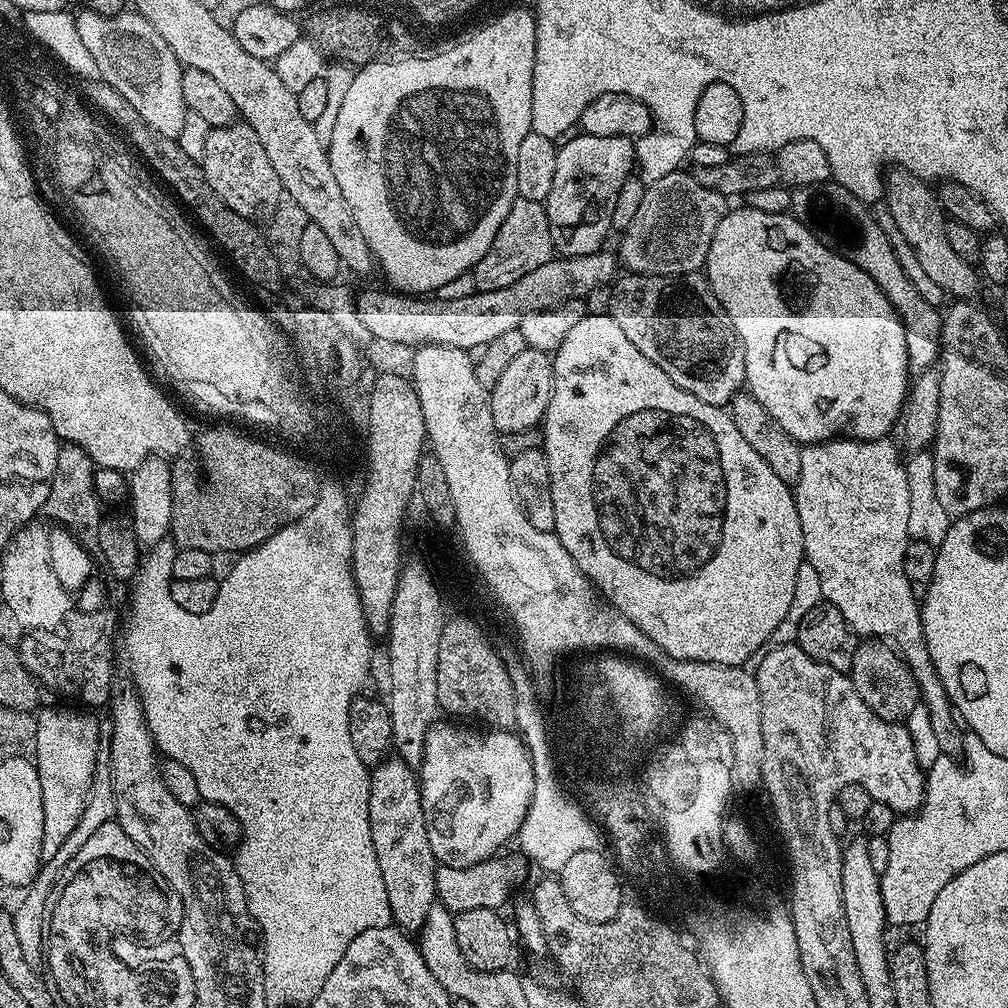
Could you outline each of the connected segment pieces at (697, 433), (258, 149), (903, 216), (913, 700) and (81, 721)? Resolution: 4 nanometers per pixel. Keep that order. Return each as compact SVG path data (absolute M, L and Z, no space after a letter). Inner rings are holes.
M586 314L582 322L577 322L570 329L570 334L566 334L562 346L558 346L552 356L554 390L542 421L542 451L550 472L555 534L566 554L574 558L578 570L586 574L600 595L626 618L630 618L630 622L634 622L634 626L638 626L638 630L642 630L650 642L662 646L666 654L690 662L747 665L747 660L752 655L755 657L768 644L770 634L774 634L782 618L786 618L790 602L794 599L794 577L798 575L798 566L806 560L802 522L798 522L798 506L793 489L782 482L782 478L778 478L778 474L774 474L774 470L770 470L762 458L758 458L758 453L746 443L746 438L738 434L738 426L734 426L723 407L702 402L702 398L694 398L694 394L678 387L666 370L654 366L654 362L650 362L650 358L646 358L646 354L642 354L638 346L630 342L630 338L626 338L626 333L610 314L603 315Z
M233 122L221 128L209 128L206 146L198 163L214 194L218 194L230 210L250 221L259 221L259 216L271 217L282 199L278 174L274 174L274 166L270 166L270 158L266 158L266 150L262 150L262 141L249 124Z
M889 167L886 172L886 184L888 180L888 197L886 203L902 238L914 250L914 258L922 265L922 271L932 279L937 286L952 298L972 298L982 285L982 276L973 265L962 262L958 254L950 247L950 241L946 238L946 226L948 220L944 214L944 207L936 198L936 193L930 187L929 181L915 176L910 170Z
M870 638L861 641L852 656L851 670L848 673L852 685L866 706L884 721L901 723L920 704L920 691L909 666L895 648L885 641Z
M61 704L37 713L37 744L34 763L42 784L43 826L41 861L49 861L67 835L78 826L91 796L93 778L99 763L100 726L91 711Z

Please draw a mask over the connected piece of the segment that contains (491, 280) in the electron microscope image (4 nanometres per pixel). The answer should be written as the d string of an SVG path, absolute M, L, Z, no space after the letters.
M513 199L510 210L504 214L502 226L496 228L494 242L488 244L486 254L482 254L482 258L471 271L476 291L502 290L502 286L518 282L522 274L530 274L530 270L538 270L538 266L553 259L547 207L541 202Z

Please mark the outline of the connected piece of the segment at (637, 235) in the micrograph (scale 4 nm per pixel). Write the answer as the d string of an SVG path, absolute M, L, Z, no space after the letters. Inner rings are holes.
M681 170L647 185L642 202L630 226L623 229L618 260L629 273L638 276L687 276L701 271L708 263L710 242L718 222L729 211L729 201L698 183L695 175Z

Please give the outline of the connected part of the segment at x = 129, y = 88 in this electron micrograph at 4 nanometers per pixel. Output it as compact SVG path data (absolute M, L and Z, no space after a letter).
M80 10L75 13L78 37L90 52L100 71L99 79L106 81L158 134L179 141L182 124L189 110L182 98L184 68L179 58L166 46L162 34L146 22L135 10L125 10L117 16Z

